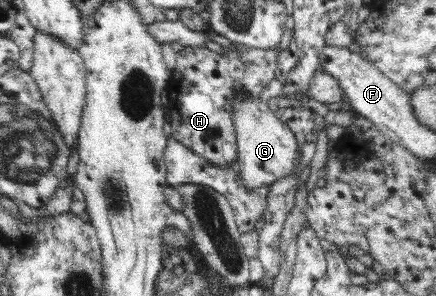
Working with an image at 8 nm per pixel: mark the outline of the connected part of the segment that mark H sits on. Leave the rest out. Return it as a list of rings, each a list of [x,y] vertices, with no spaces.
[[[238,46],[238,51],[228,51],[226,55],[219,55],[207,47],[183,47],[176,52],[176,67],[171,70],[171,84],[168,85],[168,116],[171,124],[171,136],[189,148],[195,155],[203,157],[215,165],[235,166],[237,160],[237,144],[234,126],[231,120],[231,105],[237,93],[247,91],[259,97],[259,93],[274,78],[276,58],[275,48],[261,50],[245,46]]]

